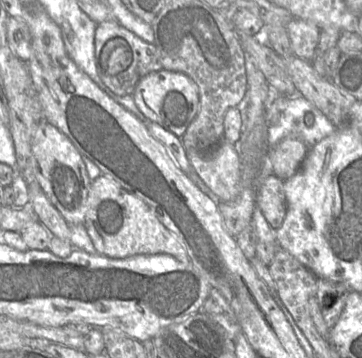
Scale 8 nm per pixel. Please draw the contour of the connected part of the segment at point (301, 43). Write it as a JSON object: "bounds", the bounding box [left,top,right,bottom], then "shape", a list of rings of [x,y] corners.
{"bounds":[286,17,320,62],"shape":[[[297,17],[292,18],[286,27],[294,55],[312,62],[320,39],[320,28]]]}

